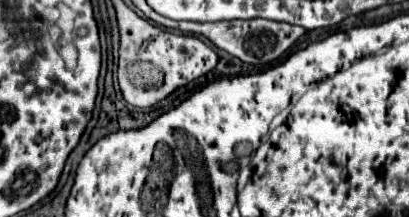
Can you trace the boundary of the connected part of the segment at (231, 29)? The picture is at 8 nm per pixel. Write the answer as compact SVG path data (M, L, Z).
M234 19L234 21L216 21L216 23L192 23L192 21L180 21L178 25L180 31L184 33L198 33L208 37L218 49L238 57L244 63L252 65L268 65L274 59L278 59L284 51L288 51L294 41L304 35L304 29L298 25L290 23L278 23L278 21L268 21L268 19L254 19L254 31L252 31L252 21L248 19Z

